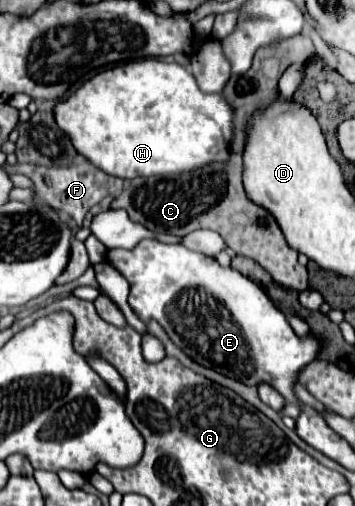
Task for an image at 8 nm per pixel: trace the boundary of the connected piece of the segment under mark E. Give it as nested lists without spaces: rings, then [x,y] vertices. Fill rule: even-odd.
[[[141,240],[133,250],[121,250],[121,248],[109,250],[109,252],[107,252],[107,260],[127,278],[127,282],[129,282],[129,286],[131,286],[129,306],[131,306],[143,320],[155,318],[155,320],[167,330],[167,334],[171,336],[171,340],[173,340],[175,344],[183,346],[183,350],[187,350],[187,354],[189,354],[195,362],[199,362],[199,364],[203,364],[203,366],[209,366],[209,368],[215,368],[217,372],[221,372],[221,374],[225,374],[225,376],[231,376],[231,378],[235,378],[235,380],[239,380],[239,382],[245,382],[247,386],[257,386],[257,384],[261,384],[261,382],[267,382],[267,384],[271,384],[279,394],[293,394],[293,386],[295,386],[295,376],[297,376],[297,372],[299,372],[305,364],[309,364],[311,360],[315,360],[315,358],[319,356],[321,340],[319,340],[315,334],[297,336],[297,334],[293,332],[293,328],[289,326],[285,314],[273,304],[273,300],[263,292],[263,288],[261,288],[257,282],[253,282],[251,278],[239,274],[239,272],[233,270],[233,268],[223,268],[223,266],[219,266],[217,260],[211,258],[211,256],[205,256],[205,254],[201,254],[201,252],[187,250],[187,248],[181,246],[181,244],[161,244],[161,242],[157,242],[157,240]]]

